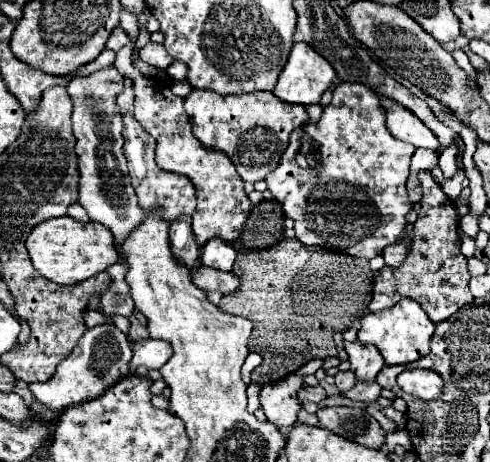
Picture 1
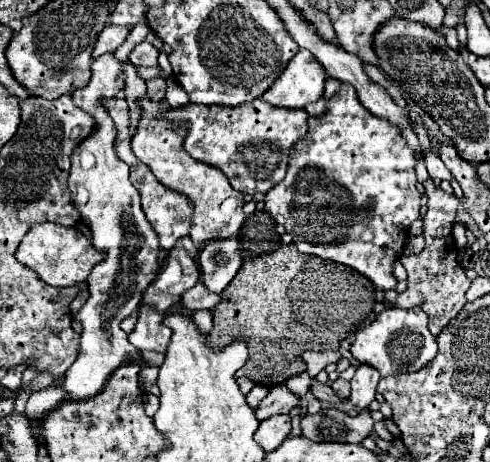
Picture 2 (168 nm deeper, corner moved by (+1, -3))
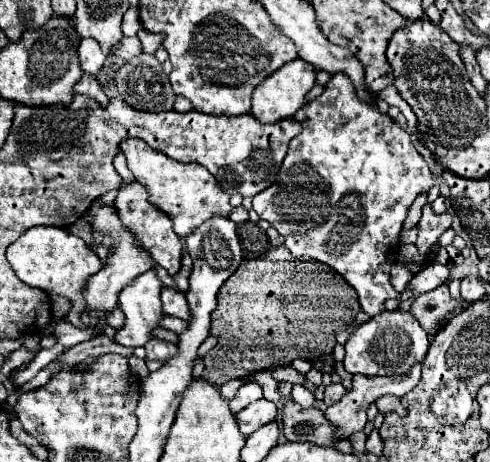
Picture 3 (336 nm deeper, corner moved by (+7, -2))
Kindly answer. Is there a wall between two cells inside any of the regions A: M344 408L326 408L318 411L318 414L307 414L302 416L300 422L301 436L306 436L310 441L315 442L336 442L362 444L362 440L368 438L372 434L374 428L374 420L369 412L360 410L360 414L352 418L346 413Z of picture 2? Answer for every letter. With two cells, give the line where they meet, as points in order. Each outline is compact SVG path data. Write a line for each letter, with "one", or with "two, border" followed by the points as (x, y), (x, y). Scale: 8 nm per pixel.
A: one

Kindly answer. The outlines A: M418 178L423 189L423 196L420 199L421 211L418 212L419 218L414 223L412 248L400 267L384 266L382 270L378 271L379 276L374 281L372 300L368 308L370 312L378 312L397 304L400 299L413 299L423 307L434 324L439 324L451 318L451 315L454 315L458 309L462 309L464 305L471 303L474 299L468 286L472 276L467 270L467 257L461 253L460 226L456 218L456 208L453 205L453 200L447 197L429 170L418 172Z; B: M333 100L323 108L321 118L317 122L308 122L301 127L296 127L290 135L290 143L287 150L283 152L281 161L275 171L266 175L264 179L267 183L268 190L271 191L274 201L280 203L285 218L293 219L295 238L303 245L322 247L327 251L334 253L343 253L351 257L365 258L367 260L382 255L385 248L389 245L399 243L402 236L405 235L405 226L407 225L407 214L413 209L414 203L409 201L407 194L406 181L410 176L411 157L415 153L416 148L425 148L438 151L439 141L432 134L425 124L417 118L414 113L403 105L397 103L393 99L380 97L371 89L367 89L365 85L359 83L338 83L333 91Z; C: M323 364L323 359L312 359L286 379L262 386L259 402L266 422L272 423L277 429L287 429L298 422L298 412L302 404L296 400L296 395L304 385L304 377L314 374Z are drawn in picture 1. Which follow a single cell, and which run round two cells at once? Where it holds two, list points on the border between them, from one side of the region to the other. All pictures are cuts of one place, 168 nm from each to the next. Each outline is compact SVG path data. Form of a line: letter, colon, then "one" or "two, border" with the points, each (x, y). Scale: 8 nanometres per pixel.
A: one
B: two, border (380, 97), (379, 102), (385, 112), (386, 128), (396, 138), (407, 140), (415, 148)
C: one

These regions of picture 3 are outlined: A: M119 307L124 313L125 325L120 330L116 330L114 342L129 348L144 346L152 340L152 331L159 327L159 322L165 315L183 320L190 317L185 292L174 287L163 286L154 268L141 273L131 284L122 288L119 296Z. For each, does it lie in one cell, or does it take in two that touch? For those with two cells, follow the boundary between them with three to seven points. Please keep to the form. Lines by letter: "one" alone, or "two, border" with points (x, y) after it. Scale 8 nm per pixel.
A: two, border (162, 285), (160, 301), (161, 311), (164, 315)

